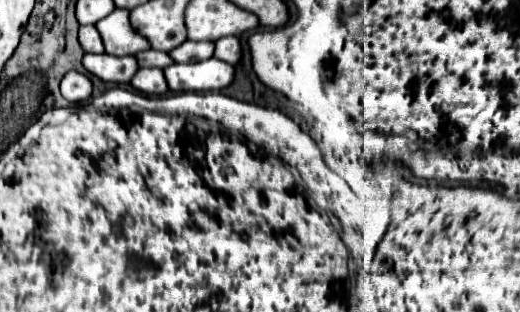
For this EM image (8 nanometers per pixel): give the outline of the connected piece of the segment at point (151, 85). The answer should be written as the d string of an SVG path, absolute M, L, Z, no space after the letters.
M138 69L132 79L132 87L146 95L164 95L168 93L168 83L162 69Z

